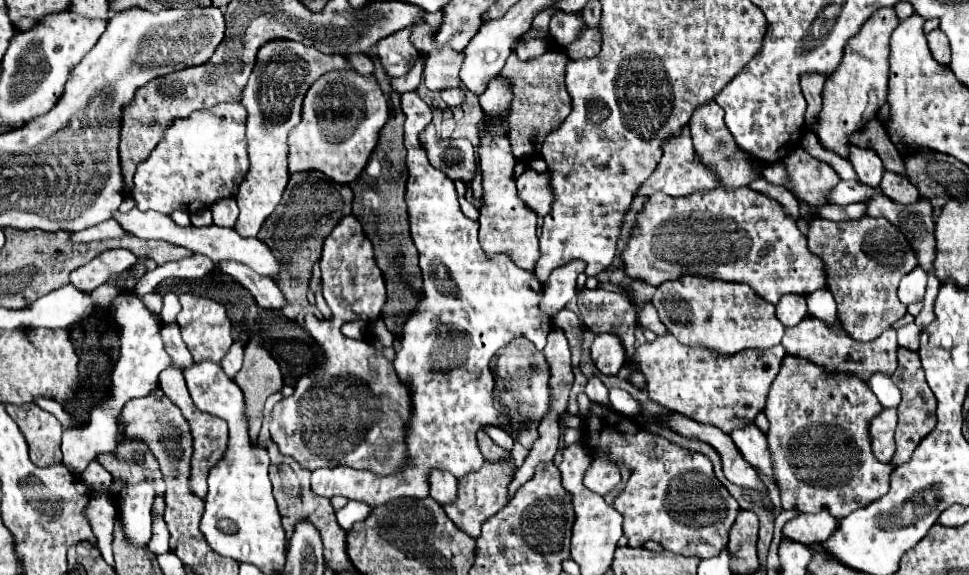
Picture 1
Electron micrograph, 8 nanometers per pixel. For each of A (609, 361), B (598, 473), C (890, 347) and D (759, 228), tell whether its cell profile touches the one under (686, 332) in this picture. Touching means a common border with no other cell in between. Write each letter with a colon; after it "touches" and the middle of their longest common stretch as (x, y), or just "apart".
A: apart
B: apart
C: touches (783, 335)
D: touches (722, 279)

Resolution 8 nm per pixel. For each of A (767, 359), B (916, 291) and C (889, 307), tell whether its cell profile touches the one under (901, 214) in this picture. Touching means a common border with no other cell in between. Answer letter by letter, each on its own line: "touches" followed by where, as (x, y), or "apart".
A: apart
B: touches (923, 268)
C: touches (900, 231)

